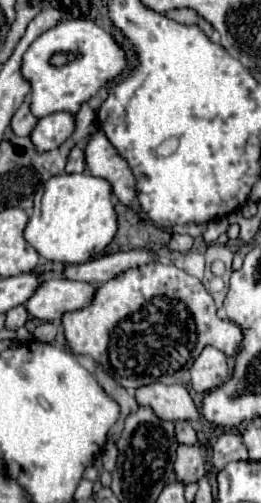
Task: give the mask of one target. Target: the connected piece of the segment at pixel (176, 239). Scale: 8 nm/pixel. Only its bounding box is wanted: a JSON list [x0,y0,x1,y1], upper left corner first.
[168,234,192,252]

